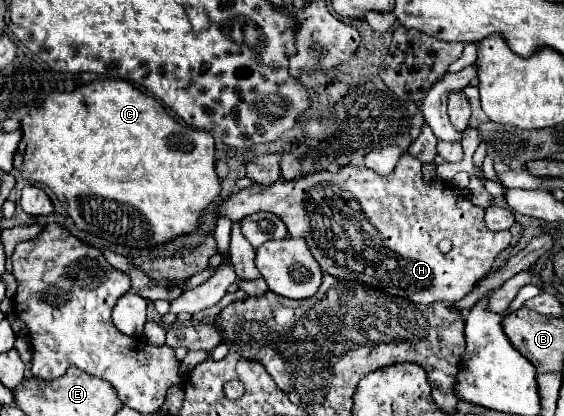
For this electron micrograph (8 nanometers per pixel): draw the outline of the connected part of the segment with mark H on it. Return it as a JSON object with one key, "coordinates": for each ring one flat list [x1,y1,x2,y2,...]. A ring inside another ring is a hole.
{"coordinates":[[407,152,401,154,389,176,381,176,365,166,347,164,335,174,321,170,297,180,279,178,269,186,253,184,219,204,219,214,229,216,231,220,241,220,259,210,277,214,287,224,293,238,305,238,311,246,311,254,321,264,323,274,375,286,387,294,409,298,415,304,431,304,437,300,449,304,459,302,473,290,477,280,489,274,495,256,511,242,509,230,493,232,485,226,485,210,475,206,461,188,455,188,449,182,425,182,421,162],[441,238,451,240,453,250,449,254,439,252,437,244]]}

